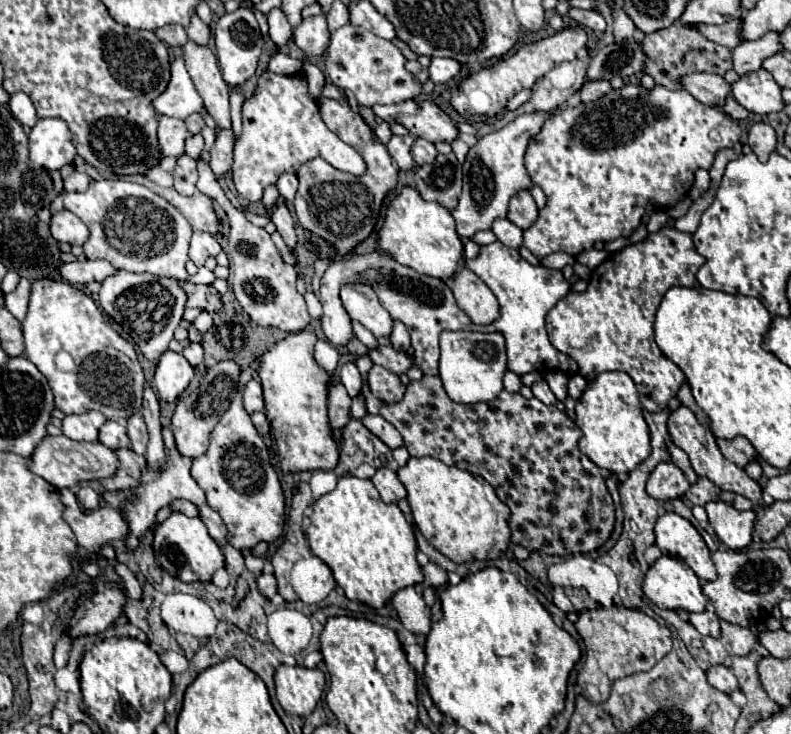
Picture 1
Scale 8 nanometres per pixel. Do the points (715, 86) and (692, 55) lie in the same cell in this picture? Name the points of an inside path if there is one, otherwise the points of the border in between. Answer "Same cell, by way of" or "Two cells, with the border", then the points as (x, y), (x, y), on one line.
Two cells, with the border (682, 89), (679, 79), (692, 72), (711, 72), (712, 74), (719, 74), (724, 77)

